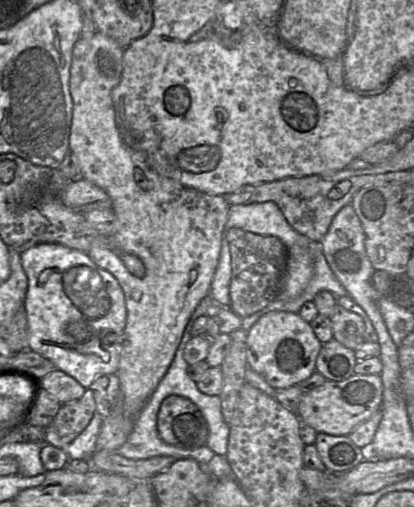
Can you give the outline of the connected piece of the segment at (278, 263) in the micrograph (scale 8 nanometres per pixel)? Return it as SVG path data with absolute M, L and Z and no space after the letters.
M240 228L228 230L231 253L231 282L229 308L240 318L246 318L274 301L282 289L288 247L273 236L254 234Z

